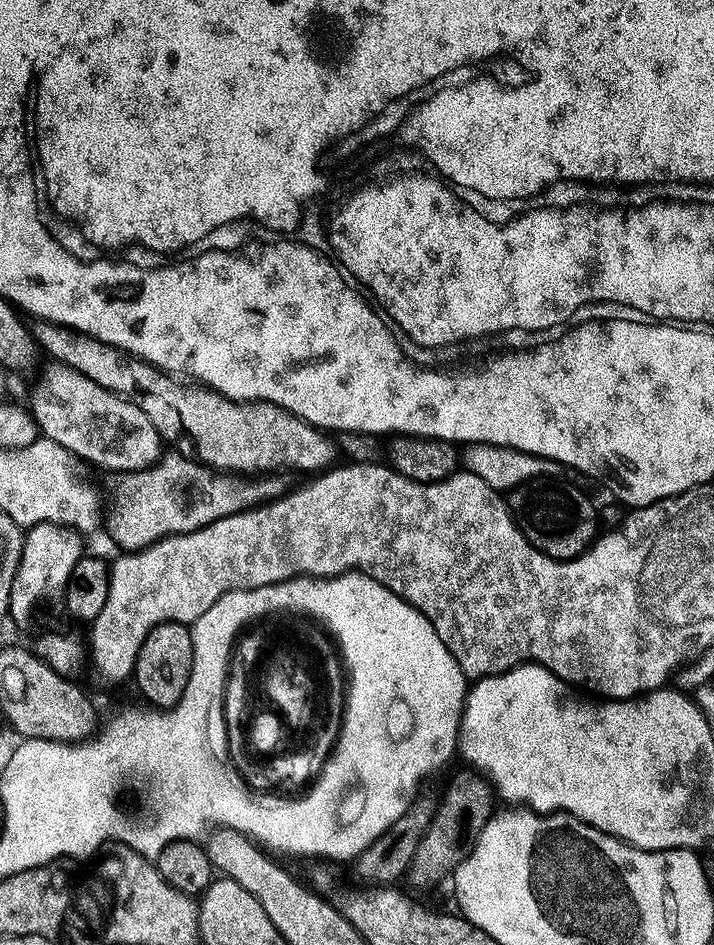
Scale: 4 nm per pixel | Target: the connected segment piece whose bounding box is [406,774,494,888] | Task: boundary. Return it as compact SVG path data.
M468 774L472 776L456 776L452 785L445 790L439 799L439 806L425 836L418 842L417 852L413 856L412 864L406 873L406 880L409 880L416 888L428 888L431 884L439 882L443 876L451 877L460 867L460 863L472 852L472 848L479 840L482 830L487 826L488 821L493 819L492 800L494 801L494 789L483 776L479 774Z

